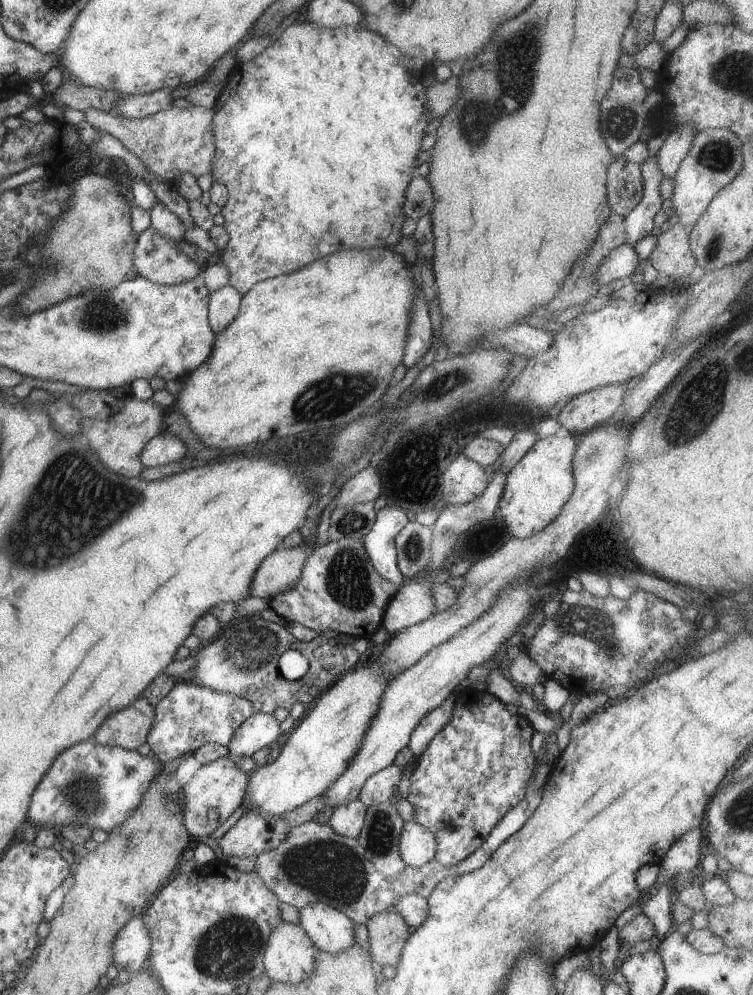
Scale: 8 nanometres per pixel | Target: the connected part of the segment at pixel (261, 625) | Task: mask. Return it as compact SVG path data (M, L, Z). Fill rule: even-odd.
M259 614L241 616L224 626L218 640L201 648L193 666L194 674L190 678L213 691L243 696L254 705L255 712L258 713L273 715L277 708L289 711L296 703L302 703L309 710L328 687L350 670L354 670L360 660L361 654L352 645L338 640L320 633L304 644L287 627L265 621ZM287 650L297 650L309 660L308 672L300 680L289 681L280 674L278 659Z

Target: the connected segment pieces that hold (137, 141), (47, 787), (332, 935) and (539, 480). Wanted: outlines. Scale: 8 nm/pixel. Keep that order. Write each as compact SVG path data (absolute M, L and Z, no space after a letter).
M196 105L187 109L172 106L143 119L128 119L114 112L105 113L90 107L84 114L90 126L117 138L156 176L175 184L177 176L184 172L196 177L211 174L216 154L212 130L215 111Z
M93 740L76 744L54 760L32 794L28 820L35 827L84 825L110 834L141 805L149 784L165 771L164 767L160 761L150 760L137 750L101 745Z
M326 903L299 909L300 925L319 951L341 953L356 944L354 923L341 910Z
M564 432L549 435L533 447L507 472L499 502L499 514L514 538L525 539L546 528L560 514L574 488L572 459L575 437Z

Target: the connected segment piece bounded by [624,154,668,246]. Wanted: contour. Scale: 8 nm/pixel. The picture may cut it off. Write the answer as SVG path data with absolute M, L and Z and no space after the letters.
M657 154L646 158L640 165L643 197L642 200L624 217L627 242L634 246L655 226L654 217L667 201L660 195L660 182L665 176L661 173Z

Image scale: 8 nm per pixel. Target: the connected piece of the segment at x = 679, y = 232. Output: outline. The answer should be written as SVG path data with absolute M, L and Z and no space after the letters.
M678 224L662 232L648 261L670 279L683 279L692 273L697 260L689 241L690 229Z

